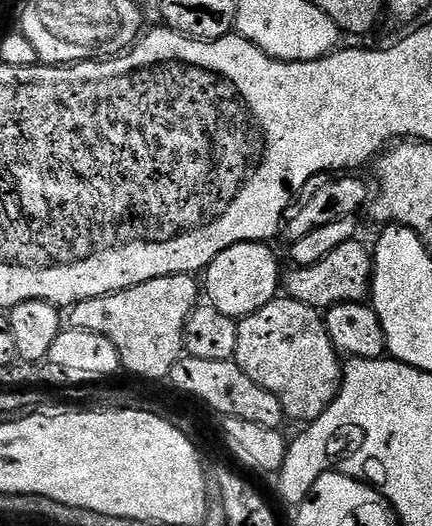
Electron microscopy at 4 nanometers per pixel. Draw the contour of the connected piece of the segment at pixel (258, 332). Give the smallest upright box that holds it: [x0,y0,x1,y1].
[234,295,344,423]

